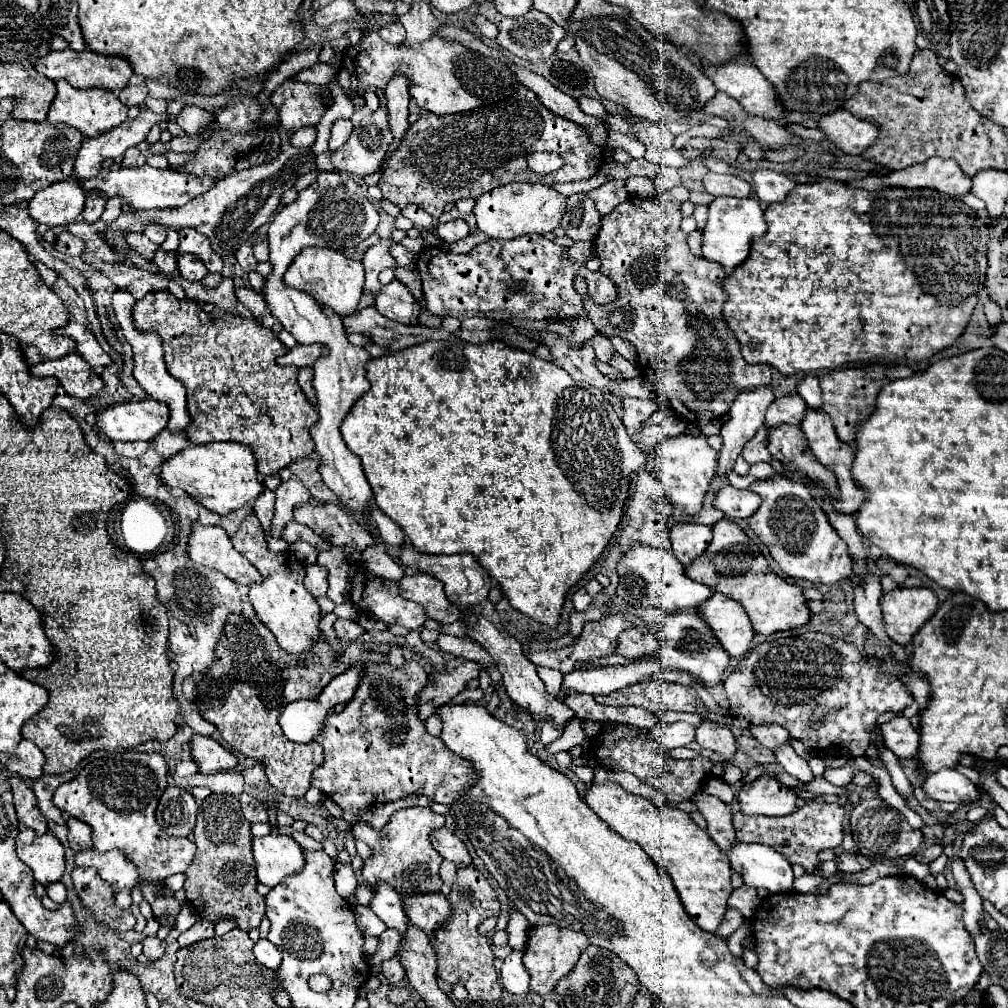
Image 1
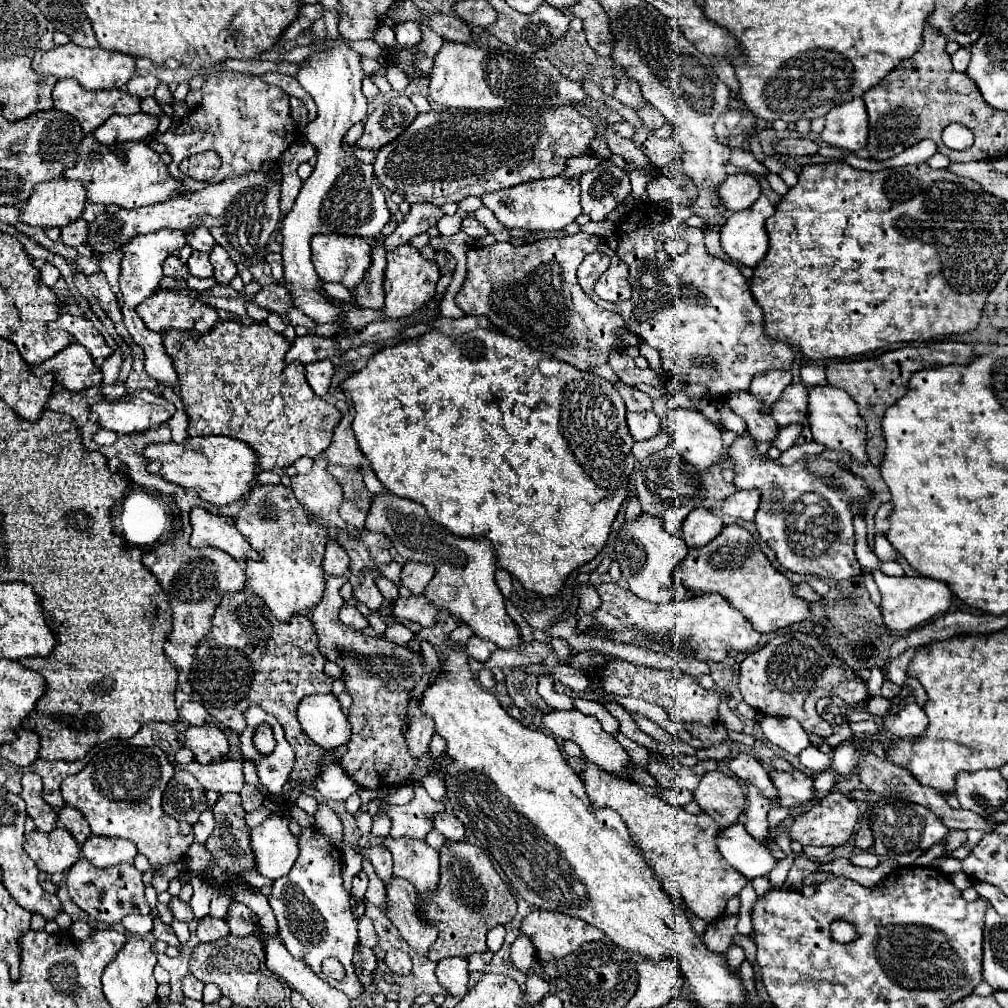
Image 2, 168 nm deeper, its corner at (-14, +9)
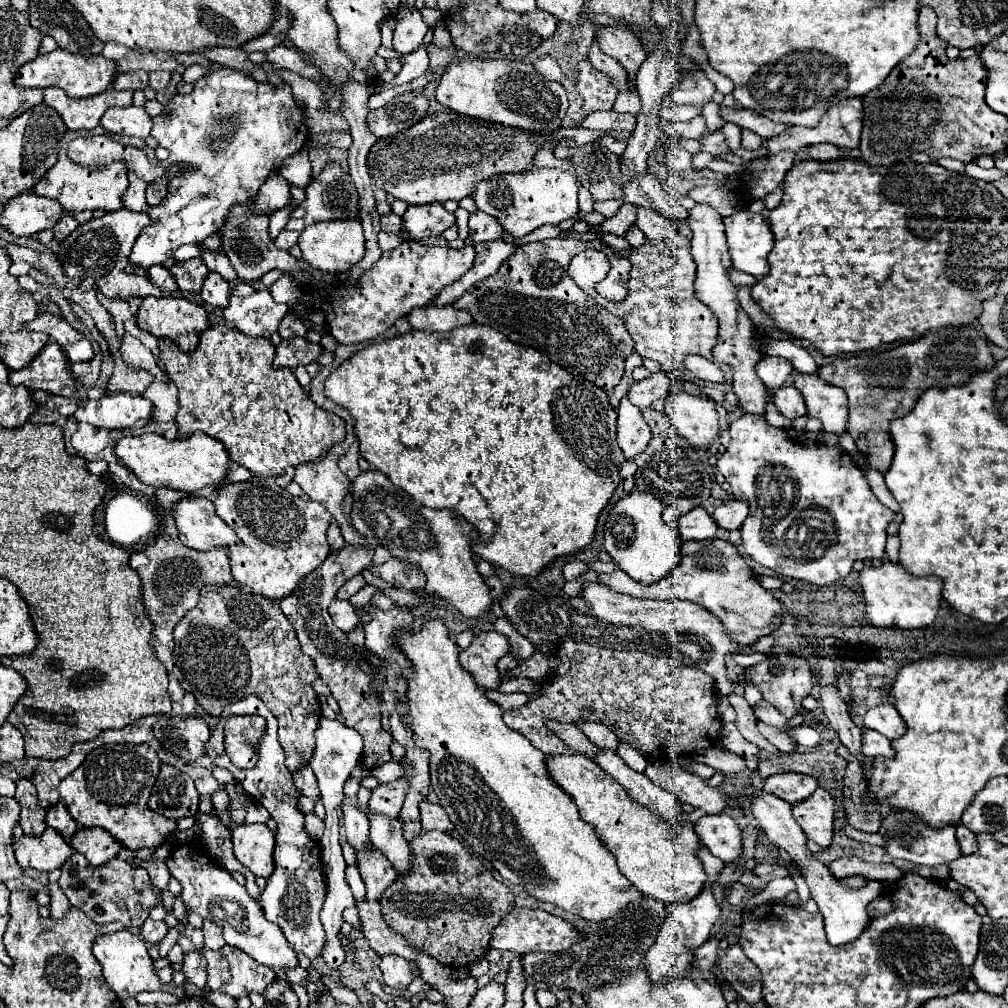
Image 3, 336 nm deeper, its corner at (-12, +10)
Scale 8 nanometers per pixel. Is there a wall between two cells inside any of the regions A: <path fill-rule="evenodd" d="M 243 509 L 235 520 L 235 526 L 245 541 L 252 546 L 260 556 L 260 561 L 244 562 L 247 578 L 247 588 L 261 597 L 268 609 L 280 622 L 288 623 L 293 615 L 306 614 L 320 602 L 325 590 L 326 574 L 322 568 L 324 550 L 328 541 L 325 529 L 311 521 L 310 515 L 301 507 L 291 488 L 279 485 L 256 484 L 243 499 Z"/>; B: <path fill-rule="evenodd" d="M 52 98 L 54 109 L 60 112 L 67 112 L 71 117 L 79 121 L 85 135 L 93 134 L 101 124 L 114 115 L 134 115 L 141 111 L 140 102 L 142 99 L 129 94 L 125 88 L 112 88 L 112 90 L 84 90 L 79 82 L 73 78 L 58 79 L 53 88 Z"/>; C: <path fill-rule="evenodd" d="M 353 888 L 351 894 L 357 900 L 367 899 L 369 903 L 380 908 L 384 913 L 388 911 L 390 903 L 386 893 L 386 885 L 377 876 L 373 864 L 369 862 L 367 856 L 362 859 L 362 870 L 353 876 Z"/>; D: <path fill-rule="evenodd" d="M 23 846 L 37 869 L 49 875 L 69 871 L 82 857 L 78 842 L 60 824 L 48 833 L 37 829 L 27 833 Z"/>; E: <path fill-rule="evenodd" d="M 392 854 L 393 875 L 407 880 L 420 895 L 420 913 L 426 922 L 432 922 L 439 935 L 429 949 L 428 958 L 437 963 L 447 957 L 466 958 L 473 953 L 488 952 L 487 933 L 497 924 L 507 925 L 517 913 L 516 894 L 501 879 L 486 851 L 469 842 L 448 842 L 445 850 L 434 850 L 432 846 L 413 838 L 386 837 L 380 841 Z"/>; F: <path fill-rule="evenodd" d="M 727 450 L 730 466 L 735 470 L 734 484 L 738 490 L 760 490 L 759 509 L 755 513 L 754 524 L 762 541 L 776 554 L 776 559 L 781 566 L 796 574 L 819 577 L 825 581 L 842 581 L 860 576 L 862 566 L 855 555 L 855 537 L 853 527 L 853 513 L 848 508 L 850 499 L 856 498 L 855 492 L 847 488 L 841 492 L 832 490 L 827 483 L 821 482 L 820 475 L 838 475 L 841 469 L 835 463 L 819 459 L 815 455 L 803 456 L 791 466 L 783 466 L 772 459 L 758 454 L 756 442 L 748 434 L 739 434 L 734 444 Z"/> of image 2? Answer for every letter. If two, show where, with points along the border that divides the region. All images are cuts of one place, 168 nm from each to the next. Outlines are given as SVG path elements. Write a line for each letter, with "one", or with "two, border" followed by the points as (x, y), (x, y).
A: one
B: one
C: two, border (362, 869), (369, 879), (364, 891), (364, 898)
D: one
E: two, border (440, 851), (438, 885), (434, 892), (420, 895)
F: one

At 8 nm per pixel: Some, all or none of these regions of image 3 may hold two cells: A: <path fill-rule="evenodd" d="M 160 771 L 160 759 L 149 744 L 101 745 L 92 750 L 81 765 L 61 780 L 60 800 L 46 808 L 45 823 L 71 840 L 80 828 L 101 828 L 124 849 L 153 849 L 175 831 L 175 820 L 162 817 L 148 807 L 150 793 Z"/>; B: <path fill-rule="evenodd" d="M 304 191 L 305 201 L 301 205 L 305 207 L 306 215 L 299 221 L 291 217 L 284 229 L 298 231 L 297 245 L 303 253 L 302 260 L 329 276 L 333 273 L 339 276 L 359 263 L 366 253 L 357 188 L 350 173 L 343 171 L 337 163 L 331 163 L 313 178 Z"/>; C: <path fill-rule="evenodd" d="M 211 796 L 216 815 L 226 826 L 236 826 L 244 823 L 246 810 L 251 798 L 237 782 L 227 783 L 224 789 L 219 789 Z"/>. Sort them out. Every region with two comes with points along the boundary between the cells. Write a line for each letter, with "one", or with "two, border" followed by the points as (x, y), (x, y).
A: two, border (61, 798), (69, 815), (80, 827)
B: two, border (359, 219), (352, 217), (313, 222), (299, 233)
C: two, border (224, 789), (229, 798), (227, 813), (231, 825)

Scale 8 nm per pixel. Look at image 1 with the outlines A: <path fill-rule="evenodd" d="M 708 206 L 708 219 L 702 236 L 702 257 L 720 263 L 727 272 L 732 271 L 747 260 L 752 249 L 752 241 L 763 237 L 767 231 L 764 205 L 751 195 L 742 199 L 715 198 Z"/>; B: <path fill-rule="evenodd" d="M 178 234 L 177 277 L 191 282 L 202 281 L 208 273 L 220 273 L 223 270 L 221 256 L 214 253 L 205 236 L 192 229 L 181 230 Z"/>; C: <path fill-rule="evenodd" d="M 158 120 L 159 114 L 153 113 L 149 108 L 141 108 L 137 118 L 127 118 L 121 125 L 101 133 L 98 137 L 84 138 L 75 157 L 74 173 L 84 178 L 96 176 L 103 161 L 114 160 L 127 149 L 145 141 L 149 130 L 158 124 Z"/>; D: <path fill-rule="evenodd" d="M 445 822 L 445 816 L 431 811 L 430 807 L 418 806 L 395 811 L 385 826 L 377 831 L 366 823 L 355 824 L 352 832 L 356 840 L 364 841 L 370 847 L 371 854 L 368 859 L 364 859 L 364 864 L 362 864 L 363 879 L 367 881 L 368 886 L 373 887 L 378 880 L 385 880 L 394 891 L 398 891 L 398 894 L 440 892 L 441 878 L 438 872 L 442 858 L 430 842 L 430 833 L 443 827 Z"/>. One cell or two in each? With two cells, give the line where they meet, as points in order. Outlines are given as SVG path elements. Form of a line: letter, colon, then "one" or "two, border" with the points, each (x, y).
A: one
B: two, border (178, 254), (192, 254), (208, 272)
C: one
D: one

